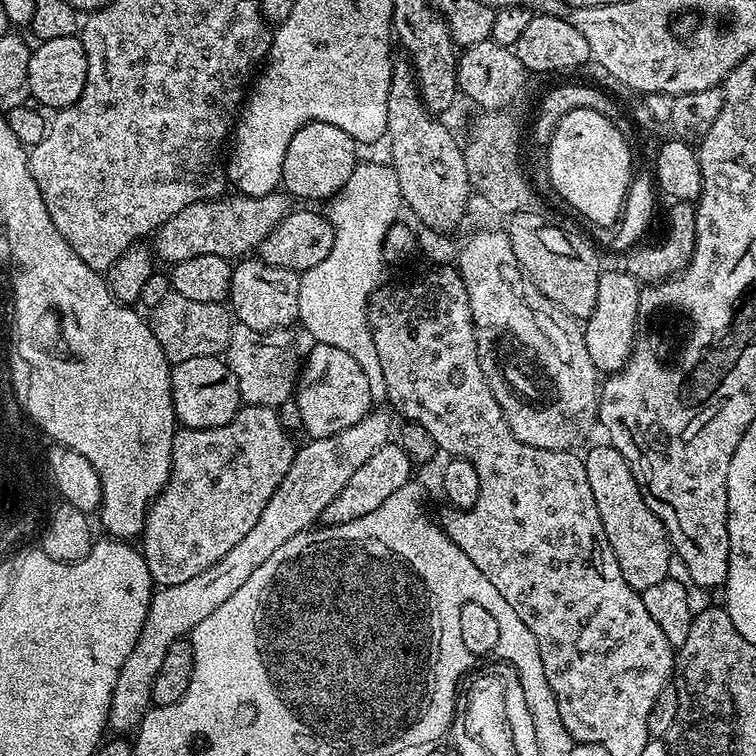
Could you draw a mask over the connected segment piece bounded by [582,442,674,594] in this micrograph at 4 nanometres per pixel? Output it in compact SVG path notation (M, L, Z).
M607 442L594 445L588 453L583 453L582 459L586 466L586 479L590 481L590 491L594 493L594 502L598 502L598 514L602 518L606 538L614 550L614 558L618 558L618 570L622 570L622 578L626 578L628 585L641 594L655 583L669 579L668 567L672 560L674 564L674 553L672 543L668 540L668 531L664 529L658 514L646 506L646 498L630 470L628 460L622 458L620 451Z

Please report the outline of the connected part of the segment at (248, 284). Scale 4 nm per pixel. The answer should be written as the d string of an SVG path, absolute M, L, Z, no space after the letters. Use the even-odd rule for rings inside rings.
M244 258L233 267L228 291L230 312L239 323L259 332L278 332L291 329L300 319L298 290L300 278L288 268L270 266L259 258Z

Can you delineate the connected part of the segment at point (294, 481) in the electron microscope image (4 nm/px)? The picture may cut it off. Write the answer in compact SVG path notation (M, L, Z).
M371 410L356 425L328 437L309 439L309 444L301 443L296 450L296 457L290 462L290 470L282 478L282 482L270 494L270 502L266 502L266 510L262 510L262 518L254 522L254 530L226 554L214 566L202 570L202 574L194 574L194 578L186 578L186 582L178 582L178 586L157 587L152 593L152 601L146 614L146 622L142 626L142 634L134 642L134 650L122 662L122 670L118 670L118 682L114 682L114 694L110 698L107 727L116 734L132 734L139 728L144 713L152 704L152 683L162 670L162 661L166 658L166 650L174 646L174 642L185 639L206 618L214 614L282 542L290 542L300 532L309 531L319 521L322 510L350 482L350 477L366 463L366 458L374 454L383 444L389 443L394 432L392 420L384 410Z

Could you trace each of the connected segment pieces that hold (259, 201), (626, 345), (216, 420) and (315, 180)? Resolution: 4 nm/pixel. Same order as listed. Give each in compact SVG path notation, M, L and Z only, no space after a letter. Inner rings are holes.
M280 190L265 196L225 194L218 200L194 202L186 206L186 210L178 210L174 218L156 229L150 247L155 259L165 260L168 266L186 262L186 258L198 258L202 254L244 258L255 253L266 234L270 234L270 230L274 230L274 226L278 226L278 222L288 216L288 203L289 197Z
M601 271L598 278L598 298L591 314L584 324L586 350L590 350L592 365L600 374L615 374L632 357L632 343L636 340L636 315L640 301L640 281L628 272Z
M220 356L186 358L172 368L172 401L176 419L186 428L213 428L235 418L242 407L238 378Z
M312 122L302 126L294 138L290 138L290 146L286 150L286 158L282 162L282 188L289 197L297 196L300 200L324 200L341 192L354 174L358 157L356 157L357 141L346 134L346 130L338 130L338 126L326 122Z

